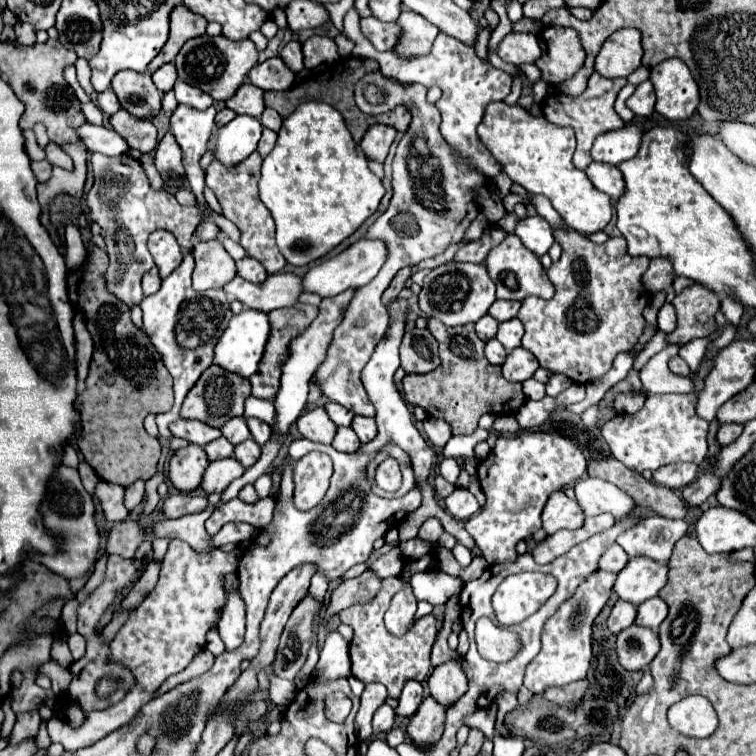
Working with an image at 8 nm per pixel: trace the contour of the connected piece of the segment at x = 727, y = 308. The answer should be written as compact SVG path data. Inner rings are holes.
M724 297L722 299L722 313L728 319L728 323L736 329L738 323L740 323L740 317L742 317L742 305L732 301L732 299L728 299L728 297Z

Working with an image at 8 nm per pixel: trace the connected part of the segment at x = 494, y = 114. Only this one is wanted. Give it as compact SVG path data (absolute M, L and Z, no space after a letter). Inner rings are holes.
M498 101L498 103L490 103L488 105L488 109L484 113L484 119L478 125L478 137L484 143L484 147L490 149L490 153L496 157L496 161L502 165L502 171L514 183L522 185L530 193L548 197L552 207L562 215L562 219L564 219L564 223L568 227L576 229L578 233L590 235L590 233L602 231L608 225L608 221L612 219L612 199L606 193L598 191L590 183L590 179L588 179L588 175L584 171L580 171L580 169L576 169L572 165L572 155L574 155L576 139L574 139L574 131L570 127L556 127L548 119L544 119L542 115L534 117L524 107L520 107L518 103L508 105L504 101Z

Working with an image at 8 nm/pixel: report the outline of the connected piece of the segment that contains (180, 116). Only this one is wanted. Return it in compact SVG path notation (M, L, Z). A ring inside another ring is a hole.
M178 105L178 109L170 117L170 131L174 133L178 145L182 147L182 155L184 155L182 163L184 163L184 169L186 169L190 189L196 195L196 207L200 209L200 217L202 217L200 223L206 223L206 221L212 219L212 209L210 209L208 201L204 199L204 187L206 185L204 185L204 171L200 167L200 159L208 151L208 141L210 141L212 129L214 129L214 115L216 115L214 107L208 107L206 111L198 111L198 109L192 109L188 105Z

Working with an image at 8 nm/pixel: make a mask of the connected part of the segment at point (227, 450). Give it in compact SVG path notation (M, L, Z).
M218 437L214 441L210 441L204 451L208 453L208 459L214 461L214 459L222 459L222 457L232 457L234 455L234 445L228 443L226 437Z

